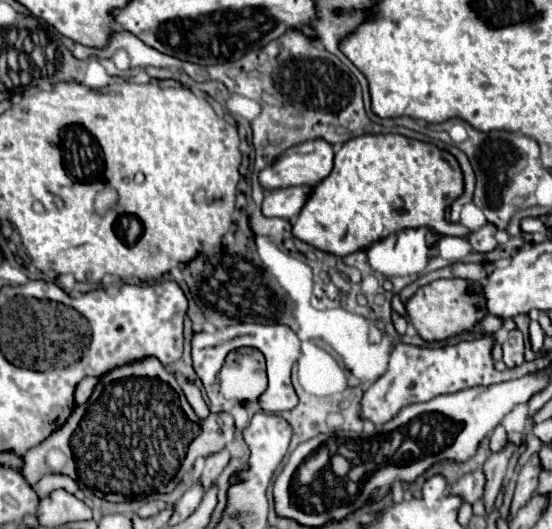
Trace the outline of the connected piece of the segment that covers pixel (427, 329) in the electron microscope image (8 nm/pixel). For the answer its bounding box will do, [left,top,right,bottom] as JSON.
[406,279,488,341]

